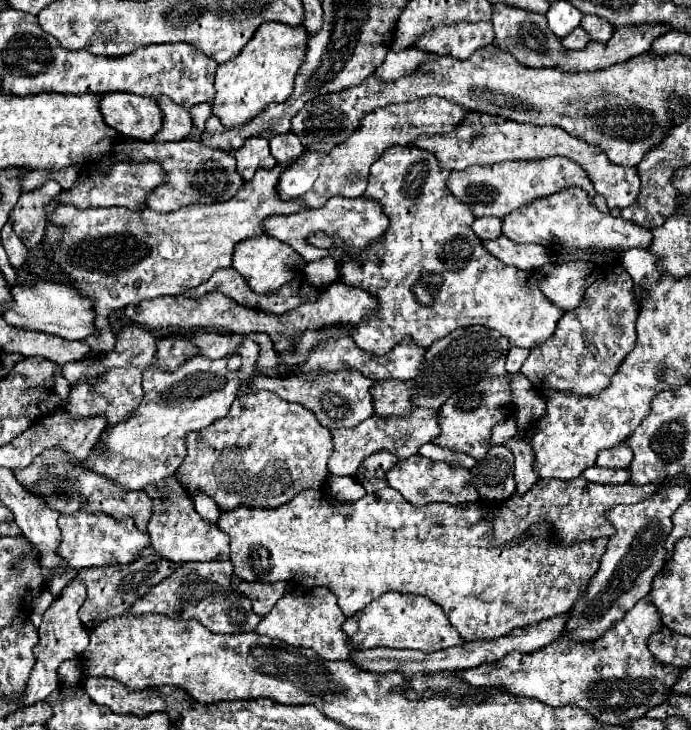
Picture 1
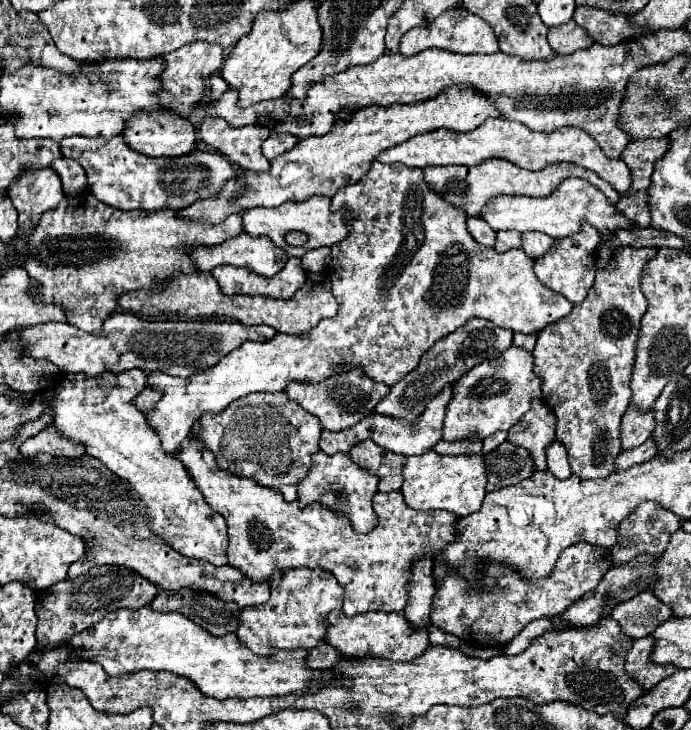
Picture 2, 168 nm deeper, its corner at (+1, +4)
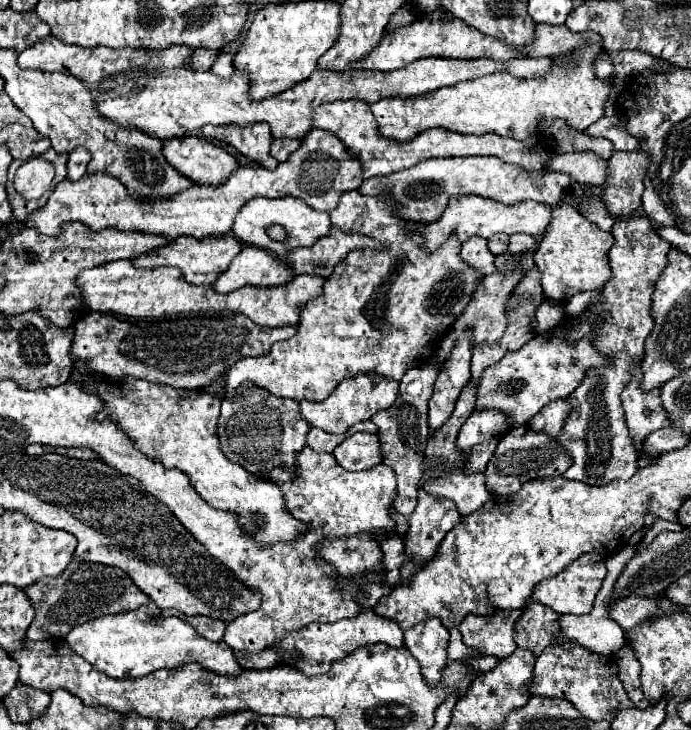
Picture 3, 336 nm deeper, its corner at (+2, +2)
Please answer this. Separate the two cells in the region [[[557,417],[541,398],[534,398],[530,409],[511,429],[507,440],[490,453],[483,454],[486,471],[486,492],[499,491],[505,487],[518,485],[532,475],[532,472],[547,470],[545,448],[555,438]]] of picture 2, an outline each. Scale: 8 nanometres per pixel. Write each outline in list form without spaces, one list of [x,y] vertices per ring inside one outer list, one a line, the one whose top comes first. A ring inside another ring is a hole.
[[[534,398],[530,409],[511,429],[507,441],[526,449],[533,472],[547,470],[545,448],[555,438],[557,417],[541,398]]]
[[[507,440],[482,456],[487,478],[486,492],[514,487],[532,475],[531,458],[526,449]]]

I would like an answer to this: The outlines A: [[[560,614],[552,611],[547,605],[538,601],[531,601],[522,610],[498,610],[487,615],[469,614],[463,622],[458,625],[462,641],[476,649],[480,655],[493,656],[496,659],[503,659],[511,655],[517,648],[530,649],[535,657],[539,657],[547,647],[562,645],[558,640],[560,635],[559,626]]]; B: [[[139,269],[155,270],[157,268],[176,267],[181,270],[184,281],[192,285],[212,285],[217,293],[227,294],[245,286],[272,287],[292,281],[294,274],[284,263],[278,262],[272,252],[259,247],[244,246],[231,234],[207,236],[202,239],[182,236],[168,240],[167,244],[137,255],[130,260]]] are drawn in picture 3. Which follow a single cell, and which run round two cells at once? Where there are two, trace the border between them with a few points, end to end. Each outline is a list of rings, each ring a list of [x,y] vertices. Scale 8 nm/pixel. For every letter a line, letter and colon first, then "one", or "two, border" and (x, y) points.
A: two, border (522, 610), (516, 619), (513, 636), (513, 640), (518, 647)
B: two, border (244, 246), (228, 265), (212, 284)

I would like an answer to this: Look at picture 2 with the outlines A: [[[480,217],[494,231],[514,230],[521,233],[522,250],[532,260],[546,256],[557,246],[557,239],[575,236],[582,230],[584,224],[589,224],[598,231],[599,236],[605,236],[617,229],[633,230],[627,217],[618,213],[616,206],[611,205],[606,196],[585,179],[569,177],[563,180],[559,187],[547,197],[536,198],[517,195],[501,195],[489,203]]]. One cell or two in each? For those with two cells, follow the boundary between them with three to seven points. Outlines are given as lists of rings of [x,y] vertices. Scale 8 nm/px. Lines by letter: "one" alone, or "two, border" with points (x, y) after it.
A: two, border (521, 234), (529, 231), (542, 232), (556, 240)

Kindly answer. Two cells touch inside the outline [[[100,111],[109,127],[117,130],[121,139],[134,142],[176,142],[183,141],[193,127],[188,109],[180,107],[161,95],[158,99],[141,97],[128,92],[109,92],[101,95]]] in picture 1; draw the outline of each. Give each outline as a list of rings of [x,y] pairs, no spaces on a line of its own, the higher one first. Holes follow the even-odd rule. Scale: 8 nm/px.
[[[128,92],[102,94],[100,111],[104,121],[117,130],[121,139],[134,142],[154,142],[164,118],[156,99]]]
[[[161,95],[156,102],[164,115],[162,128],[156,134],[154,142],[183,141],[193,127],[192,117],[188,109],[180,107]]]

